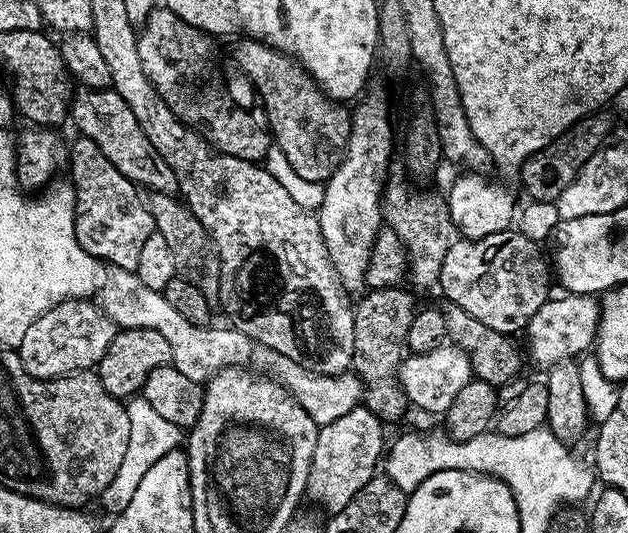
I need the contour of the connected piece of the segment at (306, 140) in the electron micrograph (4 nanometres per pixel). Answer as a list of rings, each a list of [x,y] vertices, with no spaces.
[[[244,37],[237,43],[240,44],[233,49],[232,55],[260,94],[268,130],[272,132],[273,140],[278,141],[278,147],[284,150],[289,169],[308,183],[327,183],[344,158],[344,149],[348,145],[352,128],[349,108],[344,108],[347,106],[343,102],[326,94],[312,80],[304,65],[289,55],[274,50],[258,39]]]

